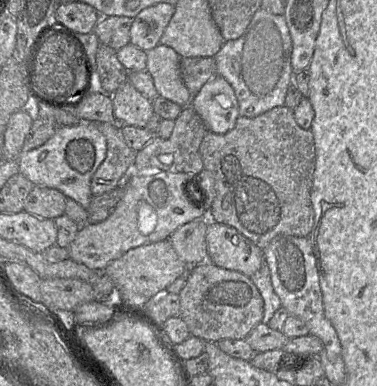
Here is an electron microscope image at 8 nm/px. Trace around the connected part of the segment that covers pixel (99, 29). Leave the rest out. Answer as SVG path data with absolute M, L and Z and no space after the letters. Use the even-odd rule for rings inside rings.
M103 16L96 24L93 32L101 44L115 51L130 42L130 28L134 18L124 16Z

